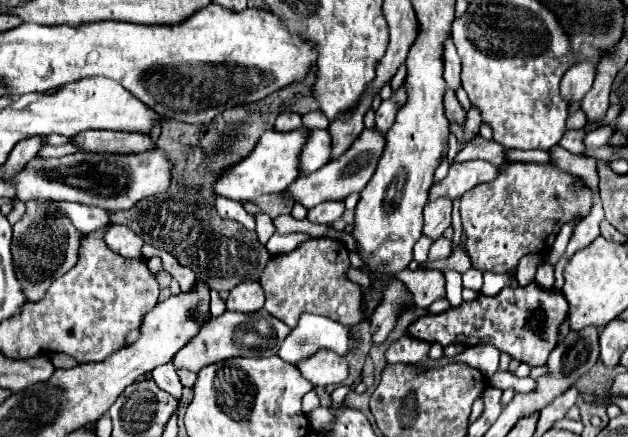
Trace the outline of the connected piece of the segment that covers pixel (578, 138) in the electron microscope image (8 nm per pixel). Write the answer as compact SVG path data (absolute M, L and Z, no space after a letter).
M588 124L580 130L566 130L564 132L564 138L560 140L560 146L564 146L568 152L574 152L574 154L580 154L586 150L586 144L584 144L584 138L588 134Z

